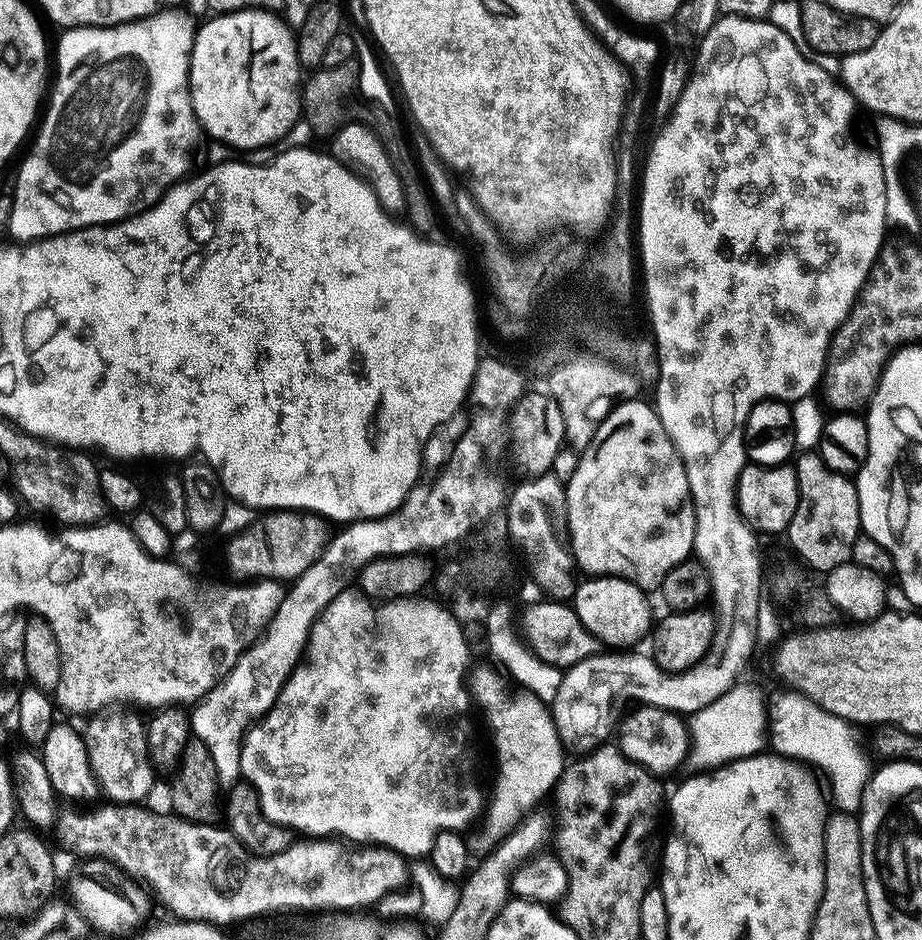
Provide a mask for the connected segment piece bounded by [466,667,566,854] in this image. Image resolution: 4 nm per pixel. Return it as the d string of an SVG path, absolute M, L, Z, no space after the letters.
M492 668L471 669L466 683L471 699L480 707L488 732L492 735L492 748L496 751L496 781L492 784L492 796L487 797L482 812L484 825L470 844L480 854L487 854L501 840L505 840L535 809L544 795L555 789L566 767L566 749L560 740L551 707L539 700L533 692L514 686L503 671Z

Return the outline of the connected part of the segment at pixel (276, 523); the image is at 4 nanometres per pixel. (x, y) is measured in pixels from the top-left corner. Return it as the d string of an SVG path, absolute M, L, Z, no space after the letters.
M268 510L253 522L253 548L262 552L266 550L272 566L268 572L271 579L291 582L305 572L326 550L330 539L329 521L314 512L303 510Z

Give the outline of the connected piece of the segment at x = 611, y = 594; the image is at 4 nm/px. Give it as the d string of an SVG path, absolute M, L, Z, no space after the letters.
M597 576L584 578L576 585L571 605L576 609L582 626L601 645L612 650L628 650L640 639L649 635L654 624L652 608L648 605L649 593L621 576Z

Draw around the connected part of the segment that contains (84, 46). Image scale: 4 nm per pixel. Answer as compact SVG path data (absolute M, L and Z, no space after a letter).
M157 10L151 16L131 20L129 24L115 24L109 28L70 28L59 33L60 41L54 44L56 89L52 92L52 101L49 104L47 101L46 111L35 129L36 141L16 172L16 192L11 193L12 209L7 235L13 241L45 240L47 236L59 236L61 232L71 232L73 228L92 228L96 224L119 224L130 216L153 208L173 184L185 179L193 171L192 155L196 152L196 143L199 142L200 136L202 137L202 129L196 121L188 89L192 43L196 37L197 27L197 21L192 21L184 12Z

